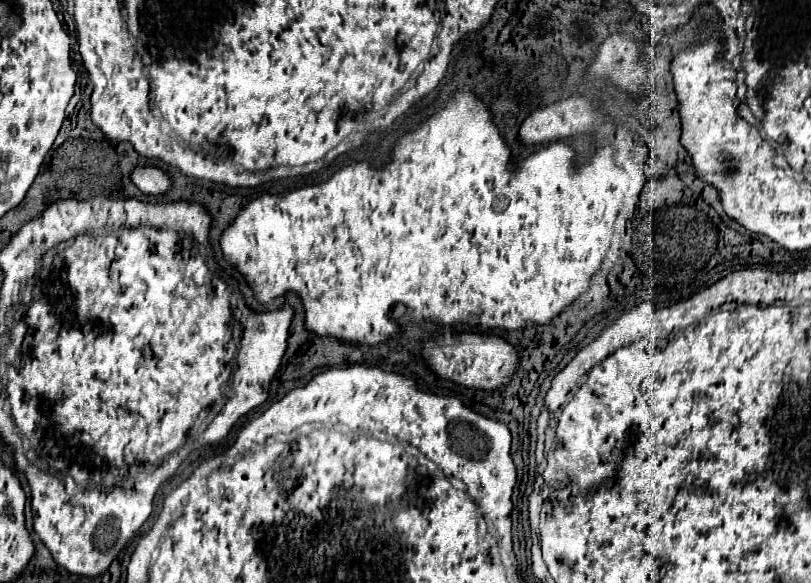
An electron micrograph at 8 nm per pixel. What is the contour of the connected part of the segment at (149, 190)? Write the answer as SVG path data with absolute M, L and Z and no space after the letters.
M137 166L133 170L133 184L149 196L165 196L173 188L171 176L157 166Z

